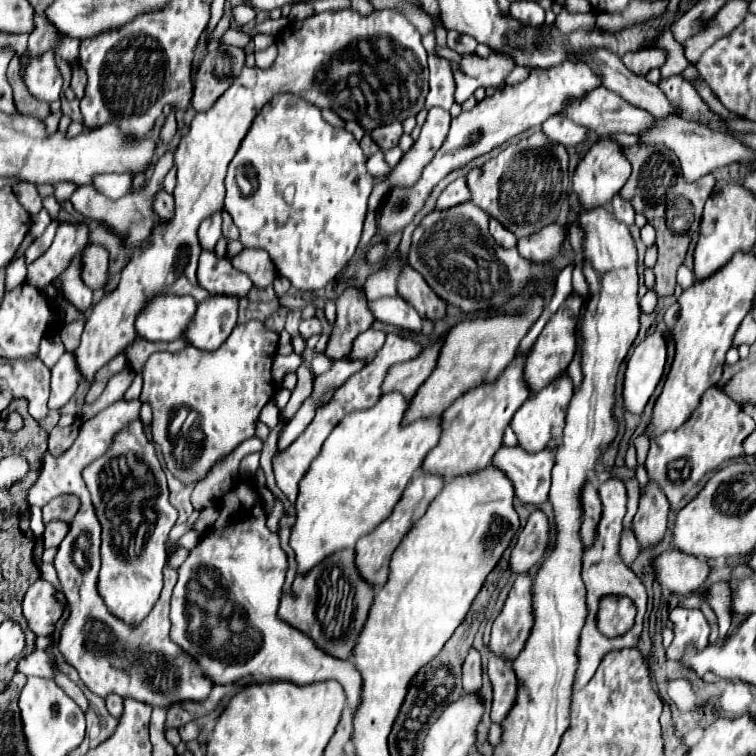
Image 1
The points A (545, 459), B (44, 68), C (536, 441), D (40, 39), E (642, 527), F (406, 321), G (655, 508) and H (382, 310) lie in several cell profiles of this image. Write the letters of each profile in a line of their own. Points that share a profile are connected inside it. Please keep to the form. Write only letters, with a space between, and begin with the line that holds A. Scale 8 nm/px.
A
B
C
D
E G
F H

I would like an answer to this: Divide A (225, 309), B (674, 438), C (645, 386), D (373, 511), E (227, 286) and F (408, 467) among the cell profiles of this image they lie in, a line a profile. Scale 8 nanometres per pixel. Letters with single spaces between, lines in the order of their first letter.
A
B
C
D F
E

